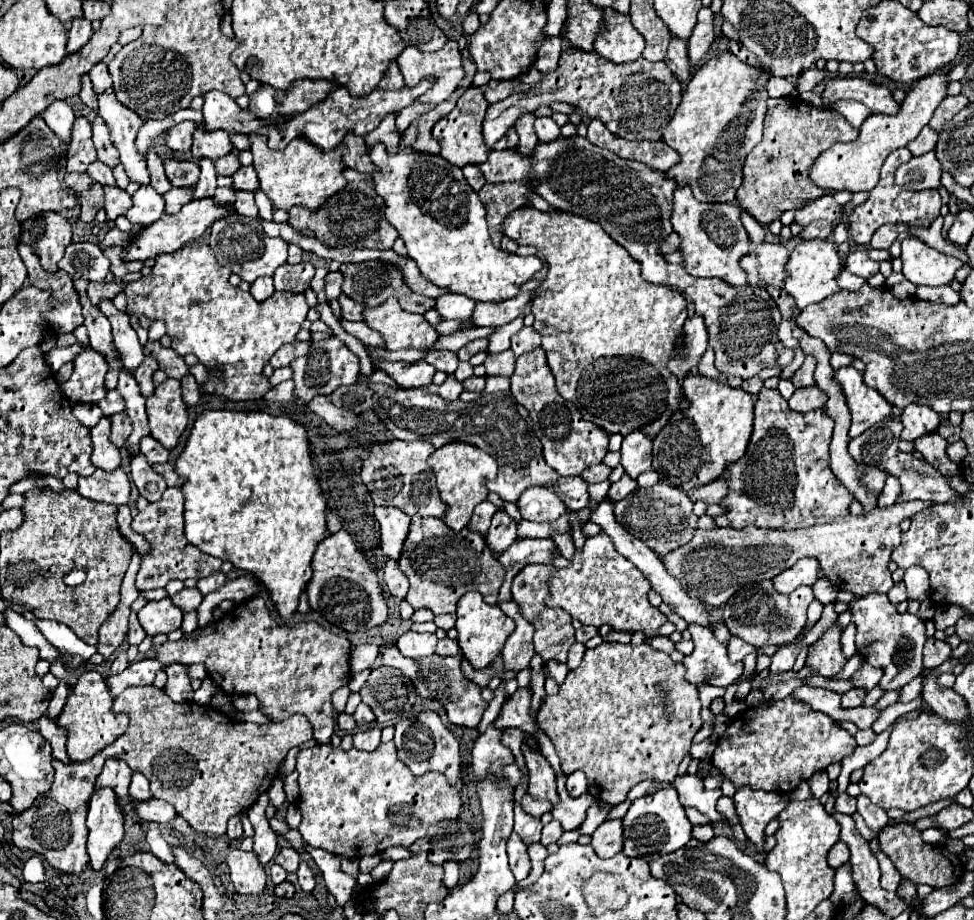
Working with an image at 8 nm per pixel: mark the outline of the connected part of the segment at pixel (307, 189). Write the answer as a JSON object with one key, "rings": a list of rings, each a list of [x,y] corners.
{"rings":[[[247,135],[253,153],[253,167],[259,177],[261,191],[271,199],[273,209],[289,209],[293,205],[305,205],[307,209],[319,209],[327,197],[337,193],[347,185],[341,175],[345,167],[341,161],[341,147],[333,151],[323,151],[317,145],[305,141],[305,137],[295,137],[285,149],[275,151],[267,147],[265,135]]]}

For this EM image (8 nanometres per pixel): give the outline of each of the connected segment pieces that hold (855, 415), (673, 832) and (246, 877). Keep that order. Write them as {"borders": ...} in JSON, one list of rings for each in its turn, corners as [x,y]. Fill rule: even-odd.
{"borders":[[[[855,367],[835,369],[833,379],[841,385],[851,413],[851,439],[861,435],[865,429],[873,427],[877,421],[891,417],[891,403],[885,401],[885,397],[879,391],[867,387],[863,383],[863,373]]],[[[673,787],[643,795],[635,799],[623,815],[623,853],[627,857],[641,857],[647,861],[657,859],[663,853],[673,853],[691,839],[691,827],[693,825],[685,817],[683,805],[679,803],[677,791]]],[[[233,849],[227,855],[227,865],[229,865],[229,875],[237,893],[257,895],[265,889],[267,875],[253,851]]]]}

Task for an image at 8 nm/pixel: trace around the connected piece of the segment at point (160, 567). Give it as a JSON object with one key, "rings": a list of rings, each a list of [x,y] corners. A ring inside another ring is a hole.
{"rings":[[[167,487],[163,491],[163,497],[157,503],[149,503],[147,509],[139,511],[133,517],[131,527],[133,527],[133,531],[139,531],[149,543],[149,551],[147,551],[147,555],[143,555],[141,569],[137,573],[139,591],[165,587],[167,581],[171,581],[171,579],[185,581],[189,577],[193,577],[193,579],[209,577],[221,569],[223,561],[199,551],[195,545],[191,545],[185,539],[185,535],[183,535],[183,495],[181,495],[181,489],[177,489],[177,487]]]}

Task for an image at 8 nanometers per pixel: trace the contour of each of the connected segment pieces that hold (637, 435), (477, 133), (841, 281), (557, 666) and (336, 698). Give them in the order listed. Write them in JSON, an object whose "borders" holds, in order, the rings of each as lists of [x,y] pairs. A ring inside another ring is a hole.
{"borders":[[[[637,429],[625,435],[621,445],[621,465],[631,479],[651,469],[651,437],[647,433]]],[[[469,87],[463,97],[457,101],[455,109],[445,115],[443,119],[439,119],[433,127],[433,137],[439,141],[441,145],[441,155],[453,163],[453,165],[467,165],[467,163],[483,163],[487,159],[487,149],[483,145],[483,135],[481,135],[481,125],[483,125],[483,117],[485,117],[485,111],[487,111],[487,99],[483,95],[485,87]]],[[[841,269],[841,273],[837,275],[837,285],[841,287],[841,289],[845,289],[845,291],[855,291],[855,289],[861,289],[861,285],[865,283],[865,279],[863,277],[857,277],[857,275],[853,275],[853,273],[849,273],[847,269]]],[[[549,661],[549,663],[543,663],[543,667],[541,667],[541,673],[543,673],[545,677],[559,679],[559,685],[561,685],[561,683],[565,681],[565,675],[569,673],[569,669],[567,669],[567,665],[563,665],[563,663]]],[[[347,685],[339,687],[339,689],[337,689],[337,691],[331,695],[331,701],[333,701],[333,709],[335,709],[337,713],[341,713],[341,711],[345,709],[347,697],[349,697],[349,687],[347,687]]]]}

